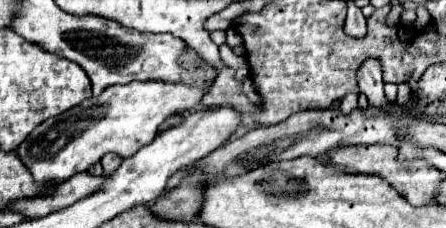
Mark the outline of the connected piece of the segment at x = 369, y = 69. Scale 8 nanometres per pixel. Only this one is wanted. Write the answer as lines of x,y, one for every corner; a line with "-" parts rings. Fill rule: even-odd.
370,57
364,59
364,63
358,69
358,87
360,91
368,97
370,105
374,107
384,107
388,103
384,95
384,81
382,81
382,63
378,59

